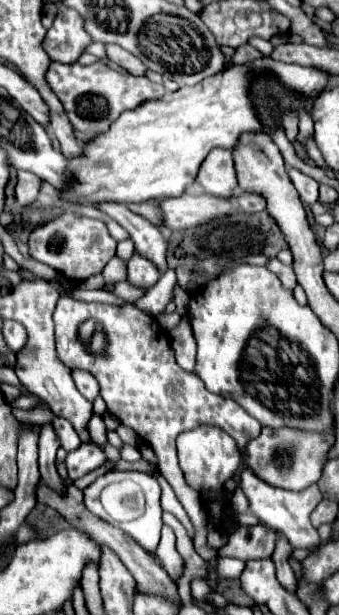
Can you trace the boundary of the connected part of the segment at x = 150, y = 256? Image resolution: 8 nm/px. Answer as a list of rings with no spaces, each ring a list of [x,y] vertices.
[[[99,204],[103,212],[107,212],[113,220],[117,220],[133,238],[135,252],[147,260],[151,260],[161,274],[167,270],[165,252],[167,252],[167,240],[163,238],[161,230],[155,228],[149,220],[143,216],[131,212],[125,204]]]

